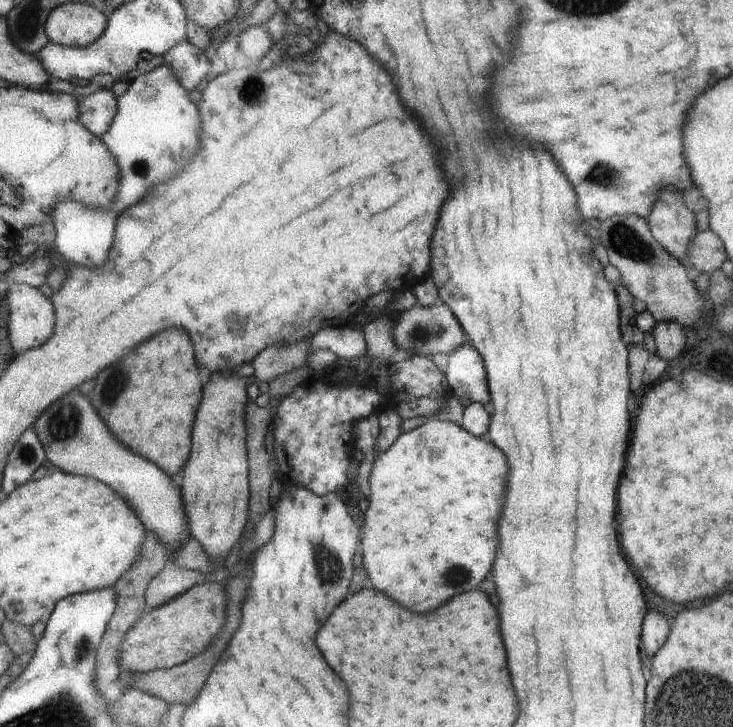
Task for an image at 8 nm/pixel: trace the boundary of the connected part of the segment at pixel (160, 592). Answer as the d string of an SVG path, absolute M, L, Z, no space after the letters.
M170 560L163 572L151 581L146 592L146 603L149 609L162 607L192 586L204 582L205 575L202 572L177 566L177 563Z

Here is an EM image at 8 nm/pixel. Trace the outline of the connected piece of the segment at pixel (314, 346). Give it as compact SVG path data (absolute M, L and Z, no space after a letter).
M345 324L343 327L327 327L320 330L313 338L311 338L310 352L321 350L321 348L330 350L338 359L347 359L353 361L355 359L363 359L367 352L367 342L361 328L350 327Z

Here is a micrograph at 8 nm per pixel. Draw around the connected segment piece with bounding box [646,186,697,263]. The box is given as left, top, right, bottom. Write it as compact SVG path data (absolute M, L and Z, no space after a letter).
M662 186L662 192L646 220L655 240L675 257L676 261L683 263L689 243L697 231L694 215L685 207L676 188Z

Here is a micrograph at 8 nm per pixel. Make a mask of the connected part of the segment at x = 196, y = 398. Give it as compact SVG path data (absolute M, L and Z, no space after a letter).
M169 328L165 332L159 332L145 344L139 344L133 352L127 352L123 360L111 364L111 368L105 368L97 376L97 386L91 396L103 420L111 424L115 436L119 436L119 440L123 440L127 448L135 448L135 452L147 456L147 460L155 460L155 464L159 464L165 472L171 472L171 476L181 472L191 456L191 432L197 418L197 408L201 406L201 398L203 384L199 366L195 360L191 338L183 328Z

